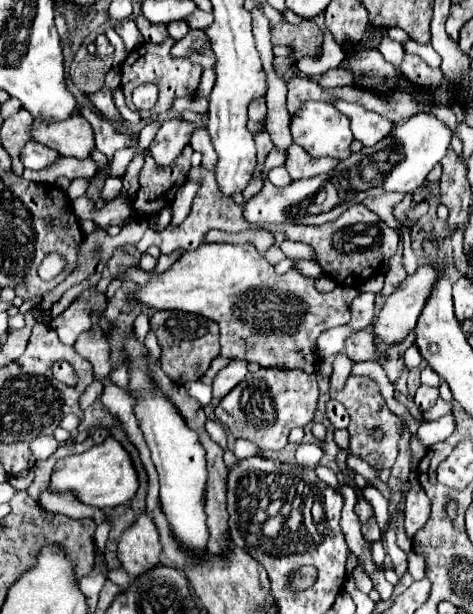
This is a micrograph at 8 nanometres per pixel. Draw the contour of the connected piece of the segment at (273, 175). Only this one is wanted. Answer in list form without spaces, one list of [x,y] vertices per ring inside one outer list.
[[[284,165],[273,168],[268,173],[268,179],[278,188],[287,186],[292,182],[291,177],[289,176],[289,173],[287,172]]]

